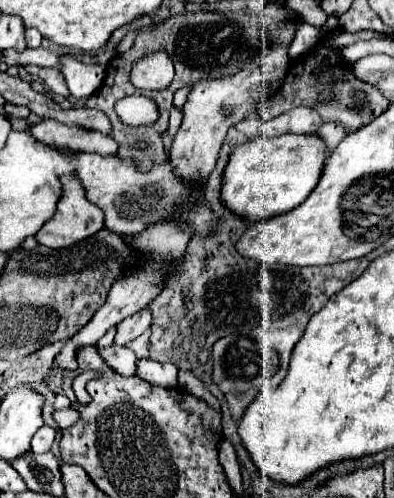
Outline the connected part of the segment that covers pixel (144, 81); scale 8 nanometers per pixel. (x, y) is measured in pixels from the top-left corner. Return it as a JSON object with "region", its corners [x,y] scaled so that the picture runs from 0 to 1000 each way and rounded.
{"region":[[[409,102],[409,110],[393,106],[388,114],[378,110],[348,122],[338,135],[338,171],[348,171],[348,179],[414,179],[439,163],[439,151],[439,122]]]}

